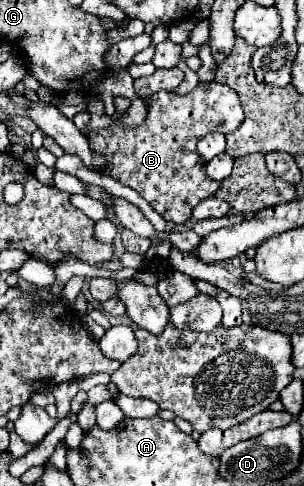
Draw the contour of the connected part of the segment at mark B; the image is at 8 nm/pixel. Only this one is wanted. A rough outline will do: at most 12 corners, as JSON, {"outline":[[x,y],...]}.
{"outline":[[229,87],[159,91],[141,125],[89,133],[103,175],[165,221],[219,187],[195,145],[235,131]]}

